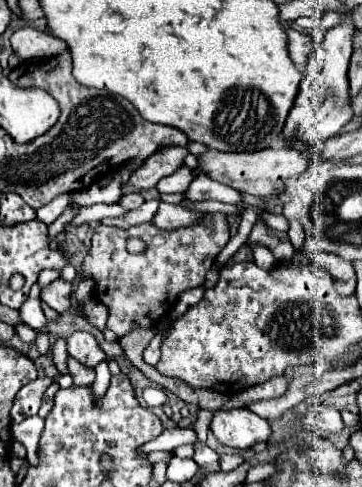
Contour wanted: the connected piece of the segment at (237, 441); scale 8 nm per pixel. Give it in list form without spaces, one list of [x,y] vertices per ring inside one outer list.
[[[247,408],[217,412],[211,422],[211,432],[221,444],[237,450],[247,450],[259,442],[269,442],[271,438],[269,422]]]

